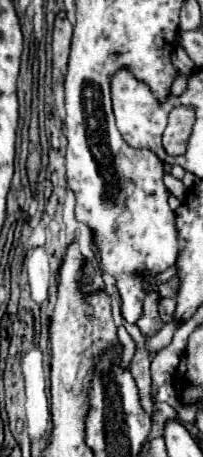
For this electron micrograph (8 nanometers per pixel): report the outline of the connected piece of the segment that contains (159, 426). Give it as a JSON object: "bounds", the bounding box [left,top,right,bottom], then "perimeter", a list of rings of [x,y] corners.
{"bounds":[149,402,177,436],"perimeter":[[[155,402],[155,404],[153,404],[153,414],[151,414],[153,426],[151,426],[149,436],[161,436],[165,422],[167,422],[167,420],[173,420],[173,418],[177,418],[177,412],[175,412],[169,404],[165,404],[165,402]]]}

